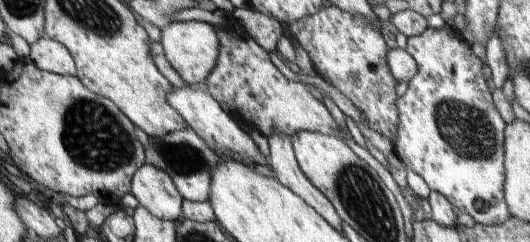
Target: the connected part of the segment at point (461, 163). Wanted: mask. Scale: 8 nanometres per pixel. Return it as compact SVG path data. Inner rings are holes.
M446 23L440 29L427 28L419 35L408 37L406 50L416 61L418 70L408 81L408 88L405 94L397 98L398 126L393 143L396 154L406 165L406 168L415 171L415 173L423 177L425 179L425 185L431 190L442 193L451 202L451 205L455 205L461 212L471 215L477 224L490 226L493 224L502 224L512 217L504 196L504 181L506 178L504 166L504 131L507 123L495 107L492 93L487 86L488 81L485 80L485 75L483 74L483 61L475 55L471 48L469 37L463 35L457 29L452 29Z

